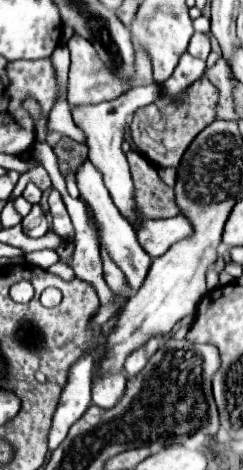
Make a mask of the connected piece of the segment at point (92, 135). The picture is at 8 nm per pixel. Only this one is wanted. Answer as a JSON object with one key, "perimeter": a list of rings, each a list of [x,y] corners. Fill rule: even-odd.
{"perimeter":[[[156,84],[150,86],[138,86],[132,88],[130,92],[110,100],[110,102],[100,102],[100,104],[88,104],[88,106],[72,106],[72,118],[76,126],[86,134],[86,146],[88,146],[88,158],[90,162],[104,174],[104,184],[116,204],[116,208],[122,212],[122,216],[134,226],[136,222],[136,212],[134,212],[134,200],[132,200],[132,178],[128,170],[126,156],[122,152],[122,140],[124,140],[124,130],[126,130],[126,118],[128,114],[134,114],[140,106],[148,106],[156,102],[160,96],[160,88]]]}

